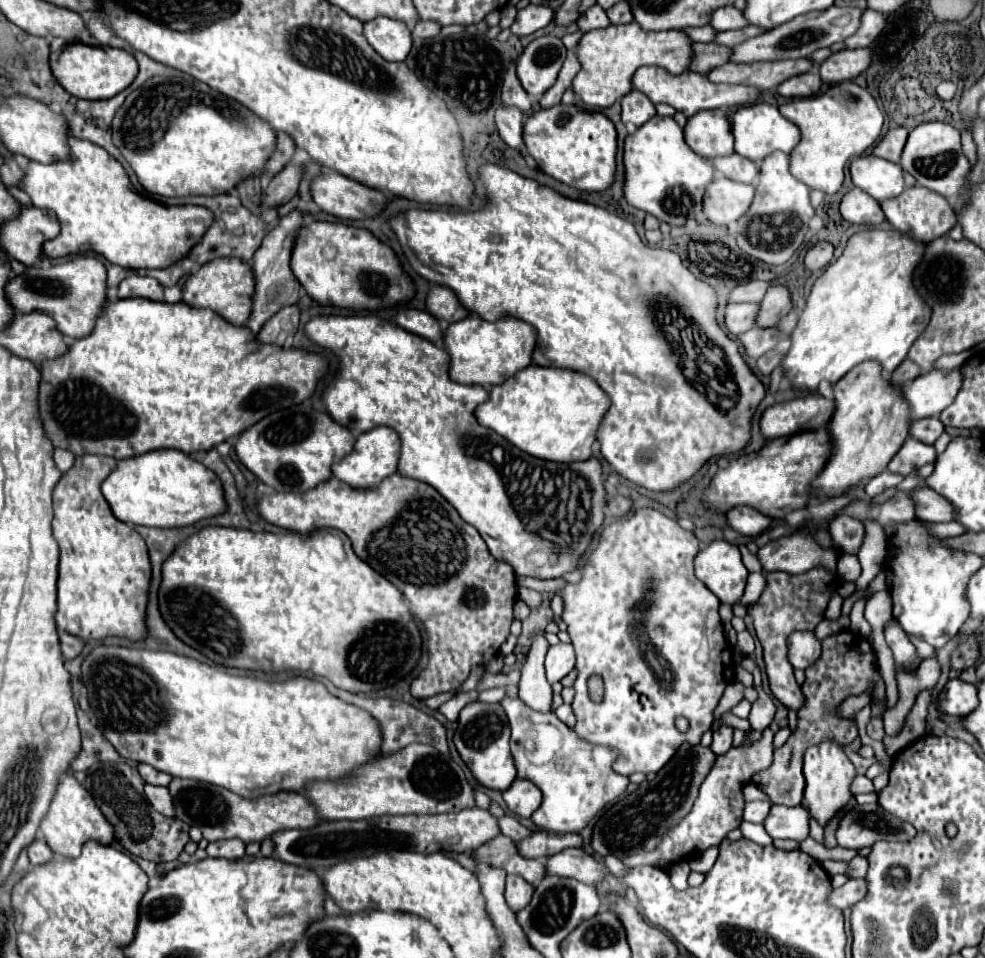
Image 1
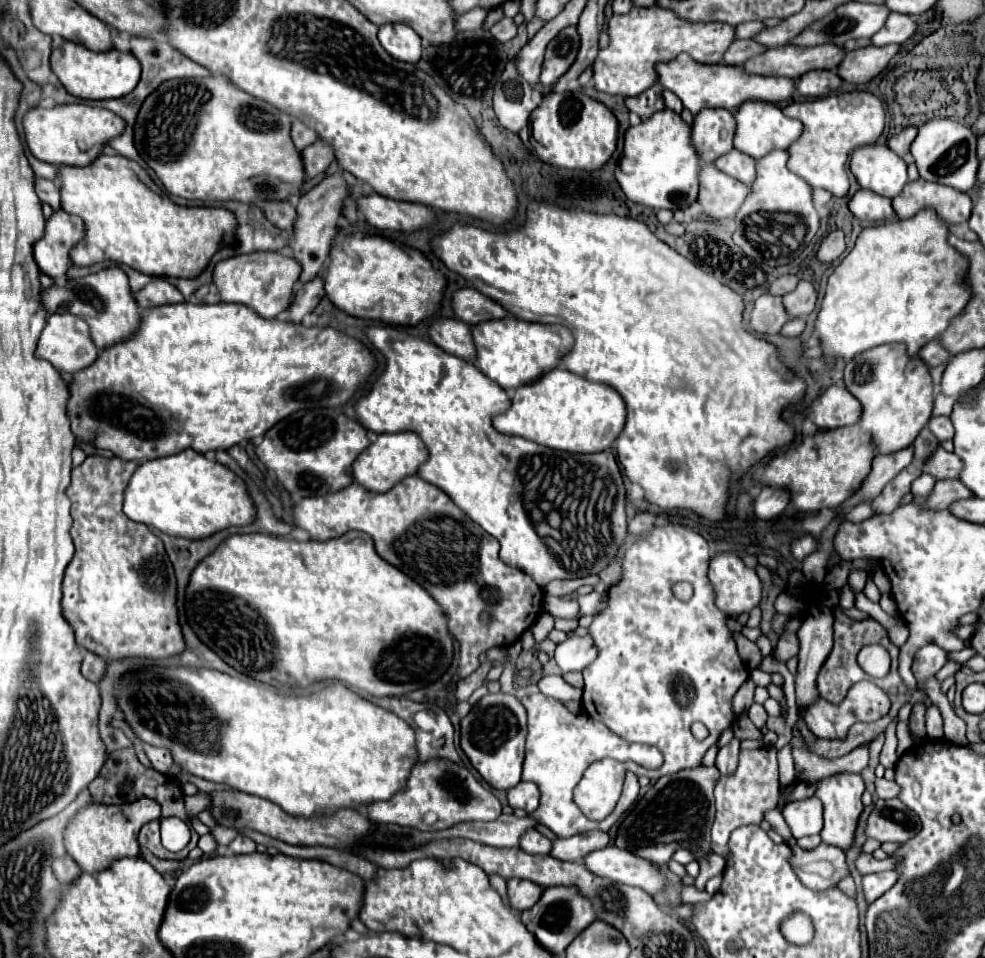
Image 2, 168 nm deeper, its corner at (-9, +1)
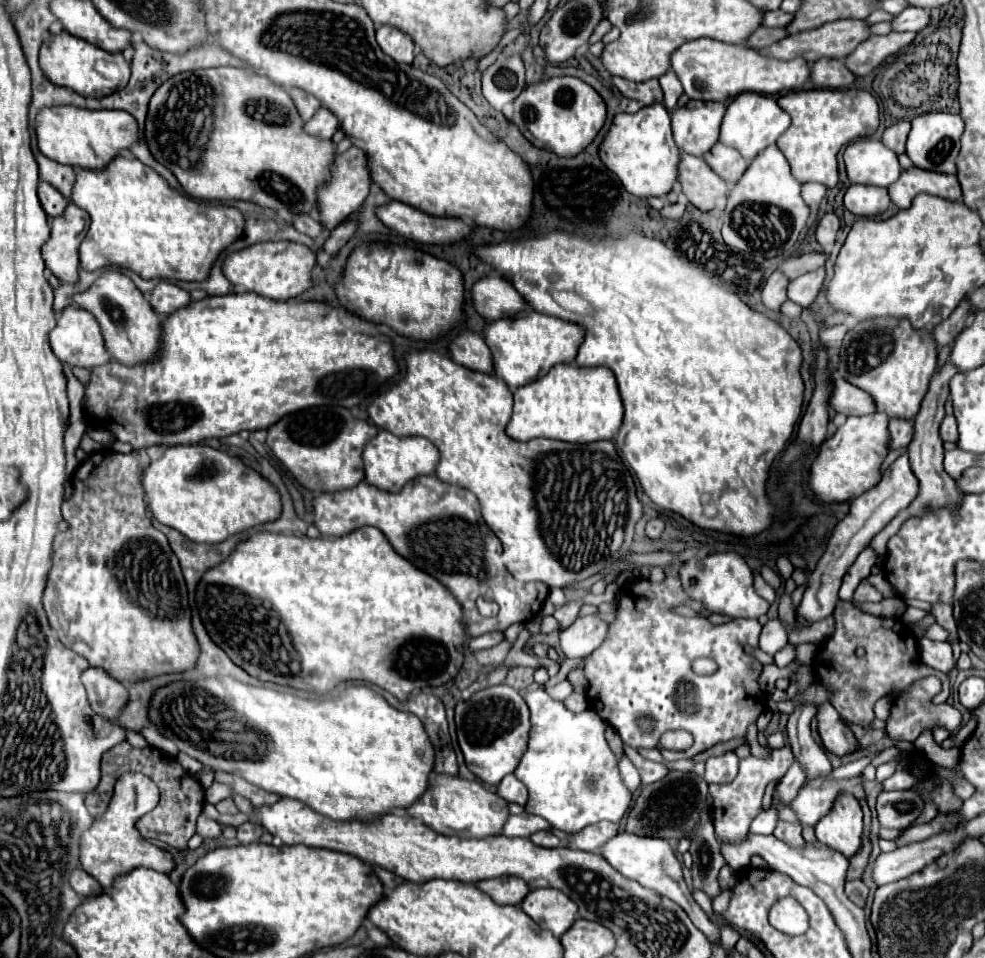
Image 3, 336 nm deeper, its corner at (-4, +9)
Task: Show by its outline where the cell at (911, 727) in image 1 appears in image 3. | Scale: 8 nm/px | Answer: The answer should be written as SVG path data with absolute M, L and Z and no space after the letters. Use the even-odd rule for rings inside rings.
M933 604L931 614L935 616L937 624L943 626L949 632L947 642L953 644L957 640L957 632L955 632L955 620L953 620L953 606L951 604Z

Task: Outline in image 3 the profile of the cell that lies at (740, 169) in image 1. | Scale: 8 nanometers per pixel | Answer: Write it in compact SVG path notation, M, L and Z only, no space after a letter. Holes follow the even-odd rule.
M717 142L703 158L729 184L735 184L749 166L749 162L739 154L739 150L725 146L721 142Z

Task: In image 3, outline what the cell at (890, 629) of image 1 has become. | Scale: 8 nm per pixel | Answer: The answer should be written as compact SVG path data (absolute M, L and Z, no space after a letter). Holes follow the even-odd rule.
M919 638L917 644L919 644L919 658L923 664L941 672L949 672L955 666L951 646L947 642L933 642L927 638Z

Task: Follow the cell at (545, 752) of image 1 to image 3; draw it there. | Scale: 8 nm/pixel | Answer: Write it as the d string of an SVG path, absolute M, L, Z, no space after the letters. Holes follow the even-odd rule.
M543 688L529 690L525 694L525 702L531 710L529 746L527 746L519 766L513 772L529 790L529 800L525 804L525 810L529 814L537 814L537 816L545 818L547 822L551 822L553 828L559 828L567 834L579 832L581 828L585 828L589 824L597 824L601 820L619 822L631 804L631 790L623 784L623 778L621 778L619 766L617 766L619 760L605 740L607 724L591 710L585 710L581 714L567 710L563 702L553 700ZM589 778L597 780L595 790L587 788Z

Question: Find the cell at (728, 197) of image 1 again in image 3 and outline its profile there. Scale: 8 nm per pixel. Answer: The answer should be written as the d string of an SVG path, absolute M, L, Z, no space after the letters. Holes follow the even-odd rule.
M683 154L679 164L679 184L689 202L699 210L715 208L717 198L729 194L729 184L721 176L715 176L703 158L691 154Z

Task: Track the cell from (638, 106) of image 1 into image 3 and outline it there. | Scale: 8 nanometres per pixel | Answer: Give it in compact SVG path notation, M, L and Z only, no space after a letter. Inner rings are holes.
M613 78L613 84L619 88L619 92L625 98L637 100L643 106L649 106L649 104L655 104L655 102L661 102L663 100L663 92L661 92L659 80L629 82L629 80L623 80L623 78Z

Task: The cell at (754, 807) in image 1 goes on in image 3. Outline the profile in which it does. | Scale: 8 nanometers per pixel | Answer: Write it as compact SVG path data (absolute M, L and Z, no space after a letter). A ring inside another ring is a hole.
M777 822L777 828L773 832L779 840L787 842L787 844L803 844L803 836L801 836L801 824L795 822Z

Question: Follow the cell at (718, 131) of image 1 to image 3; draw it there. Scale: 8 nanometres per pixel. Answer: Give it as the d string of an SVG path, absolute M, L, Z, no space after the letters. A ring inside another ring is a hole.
M689 100L671 114L673 136L685 154L703 156L719 140L719 126L725 114L723 102Z

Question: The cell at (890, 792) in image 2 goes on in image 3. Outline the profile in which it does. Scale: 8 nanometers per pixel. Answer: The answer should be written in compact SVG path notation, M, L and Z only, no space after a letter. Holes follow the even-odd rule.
M901 770L883 782L883 790L909 790L911 784L913 784L911 776L907 776L907 772Z

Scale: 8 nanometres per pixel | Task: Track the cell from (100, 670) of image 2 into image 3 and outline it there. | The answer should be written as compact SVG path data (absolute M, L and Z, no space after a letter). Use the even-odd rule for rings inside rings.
M89 666L81 674L81 682L87 688L91 708L113 722L127 702L127 686L111 678L103 668L95 666Z

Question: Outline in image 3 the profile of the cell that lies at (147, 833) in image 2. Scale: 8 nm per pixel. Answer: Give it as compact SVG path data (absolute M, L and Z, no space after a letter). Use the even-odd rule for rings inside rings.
M121 742L121 744L113 746L113 748L109 748L103 754L103 760L101 760L101 780L99 780L99 784L97 784L97 788L93 792L85 794L85 808L89 810L89 814L93 818L101 816L103 800L111 800L113 786L115 786L115 782L119 780L119 776L123 772L143 772L145 776L149 776L157 784L157 788L161 792L161 800L159 800L157 808L151 810L147 816L137 820L137 830L141 832L141 836L145 840L161 840L161 842L165 842L165 844L169 844L173 848L185 850L187 848L187 840L195 834L195 820L201 814L203 804L205 804L203 786L197 782L197 778L187 774L177 764L177 760L173 756L165 754L159 748L147 746L143 750L137 750L129 742Z

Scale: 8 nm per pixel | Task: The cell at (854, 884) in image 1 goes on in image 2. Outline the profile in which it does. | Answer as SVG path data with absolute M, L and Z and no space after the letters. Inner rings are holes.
M894 870L866 874L862 878L862 888L864 888L864 896L868 902L874 902L884 892L888 892L888 888L892 888L892 884L896 884L896 872Z

